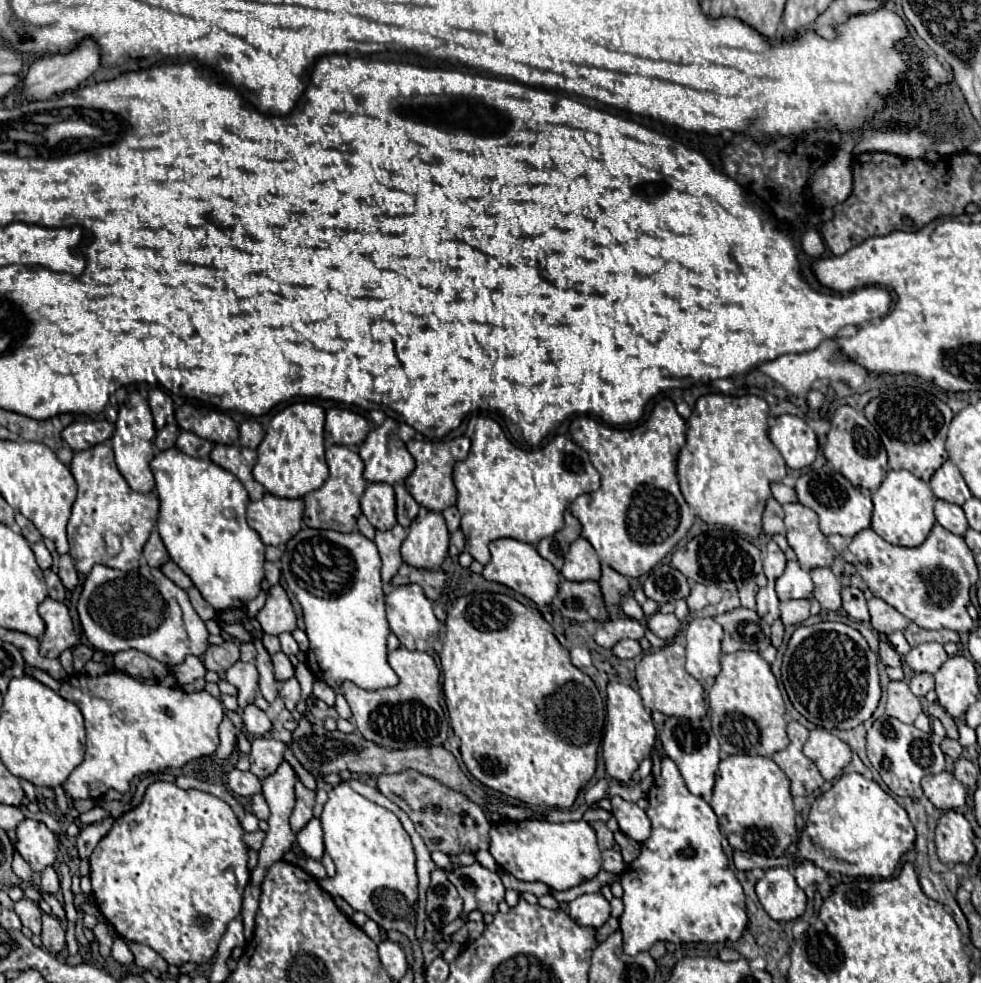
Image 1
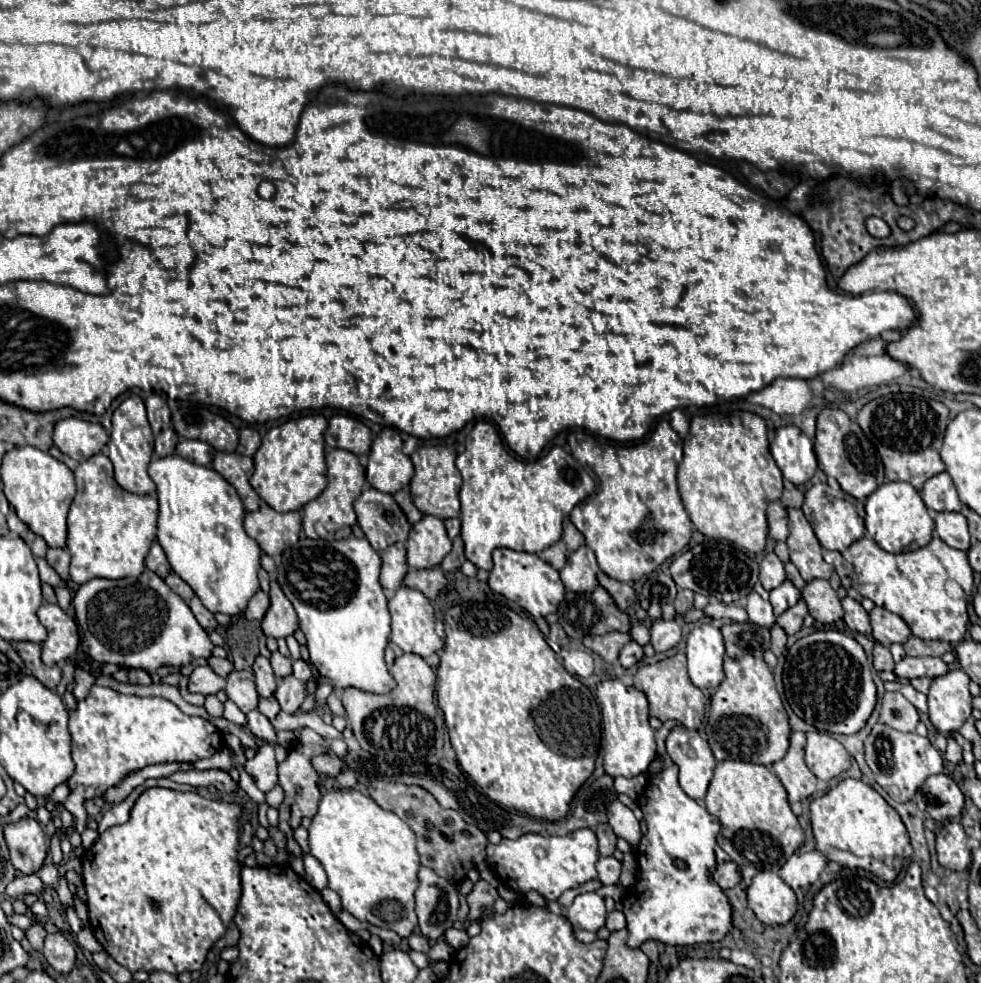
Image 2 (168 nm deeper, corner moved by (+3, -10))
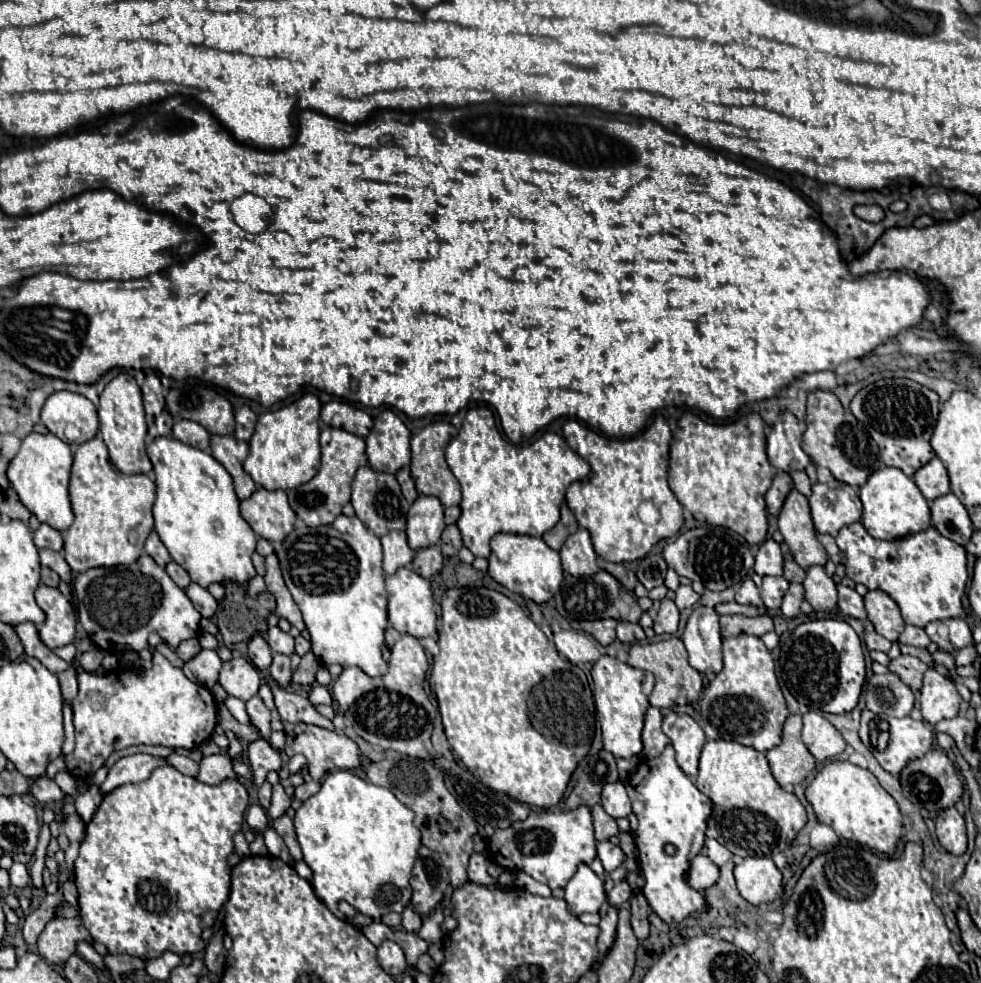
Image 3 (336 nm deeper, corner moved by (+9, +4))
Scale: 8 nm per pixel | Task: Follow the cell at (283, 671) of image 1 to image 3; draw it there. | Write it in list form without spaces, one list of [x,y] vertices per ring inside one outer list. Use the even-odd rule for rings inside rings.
[[[277,626],[269,628],[267,642],[269,642],[269,646],[271,646],[273,652],[281,652],[281,654],[289,654],[289,656],[295,652],[295,650],[293,650],[293,638],[291,638],[287,632],[279,630]]]

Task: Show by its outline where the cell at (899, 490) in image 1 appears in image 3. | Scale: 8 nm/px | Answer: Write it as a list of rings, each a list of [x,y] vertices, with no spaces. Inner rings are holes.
[[[881,466],[879,470],[875,470],[869,476],[869,480],[865,482],[865,486],[861,486],[859,498],[863,502],[861,522],[863,522],[865,530],[877,540],[895,540],[895,538],[901,538],[907,534],[921,532],[931,524],[929,506],[921,494],[921,490],[917,488],[917,484],[911,478],[907,478],[897,468]]]

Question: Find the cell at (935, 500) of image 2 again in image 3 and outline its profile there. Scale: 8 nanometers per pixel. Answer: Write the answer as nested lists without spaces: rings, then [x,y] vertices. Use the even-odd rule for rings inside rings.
[[[933,458],[925,466],[921,466],[913,478],[927,500],[935,500],[943,494],[949,494],[949,476],[939,458]]]

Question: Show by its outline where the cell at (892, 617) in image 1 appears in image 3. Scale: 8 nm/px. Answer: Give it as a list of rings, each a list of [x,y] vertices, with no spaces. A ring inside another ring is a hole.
[[[871,590],[865,596],[865,608],[877,634],[895,642],[905,628],[897,602],[883,590]]]

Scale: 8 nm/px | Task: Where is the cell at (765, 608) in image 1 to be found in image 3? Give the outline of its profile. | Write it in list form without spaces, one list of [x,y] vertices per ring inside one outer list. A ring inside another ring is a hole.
[[[747,578],[741,588],[737,590],[735,594],[735,602],[737,604],[751,604],[751,606],[761,606],[761,596],[759,596],[759,590],[755,586],[755,582],[751,578]]]

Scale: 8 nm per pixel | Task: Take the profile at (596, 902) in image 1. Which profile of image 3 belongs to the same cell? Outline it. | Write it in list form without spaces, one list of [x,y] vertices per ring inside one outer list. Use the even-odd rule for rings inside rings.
[[[579,864],[575,876],[565,886],[565,900],[571,914],[597,912],[605,902],[605,882],[589,864]]]

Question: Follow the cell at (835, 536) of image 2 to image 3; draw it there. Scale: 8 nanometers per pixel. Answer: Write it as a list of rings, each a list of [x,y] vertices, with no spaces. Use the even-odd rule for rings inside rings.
[[[813,484],[809,506],[819,534],[835,536],[843,526],[861,518],[861,508],[853,502],[849,490],[831,488],[829,484]]]

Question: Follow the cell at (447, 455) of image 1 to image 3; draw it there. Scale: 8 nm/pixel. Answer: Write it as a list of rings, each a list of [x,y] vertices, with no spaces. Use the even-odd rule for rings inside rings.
[[[444,421],[433,422],[413,433],[411,437],[411,476],[415,480],[415,486],[421,494],[437,496],[443,506],[455,506],[461,502],[459,482],[453,476],[453,472],[449,470],[445,456],[443,456],[449,440],[451,440],[450,424]]]

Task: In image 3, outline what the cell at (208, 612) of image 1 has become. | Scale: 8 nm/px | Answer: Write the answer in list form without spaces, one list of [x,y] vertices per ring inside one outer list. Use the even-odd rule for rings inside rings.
[[[191,582],[185,588],[185,594],[189,594],[189,598],[193,598],[193,606],[197,606],[197,610],[201,610],[203,618],[213,618],[213,614],[217,610],[217,600],[205,588]]]

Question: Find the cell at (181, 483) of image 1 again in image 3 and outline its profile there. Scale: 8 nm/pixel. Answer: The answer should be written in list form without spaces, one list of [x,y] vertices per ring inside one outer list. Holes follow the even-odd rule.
[[[173,436],[155,438],[147,446],[147,456],[153,462],[157,484],[157,500],[153,504],[155,532],[169,550],[171,558],[189,572],[193,582],[197,582],[203,588],[207,588],[213,582],[221,584],[225,578],[233,578],[233,582],[249,582],[255,576],[251,554],[255,552],[257,536],[239,514],[239,498],[235,496],[233,480],[229,472],[221,466],[221,462],[217,462],[211,454],[199,448],[179,442]]]

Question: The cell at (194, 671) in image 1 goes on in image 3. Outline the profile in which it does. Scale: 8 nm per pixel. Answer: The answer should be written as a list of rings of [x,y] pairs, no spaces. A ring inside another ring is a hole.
[[[201,650],[195,658],[185,662],[185,676],[193,682],[201,682],[205,688],[213,688],[217,684],[217,676],[221,670],[221,658],[215,650]]]

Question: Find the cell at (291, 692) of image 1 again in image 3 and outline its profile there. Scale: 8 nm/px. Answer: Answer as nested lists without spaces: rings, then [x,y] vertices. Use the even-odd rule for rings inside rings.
[[[273,654],[273,664],[269,666],[271,676],[281,684],[289,686],[291,684],[291,668],[289,668],[289,656],[285,654]]]

